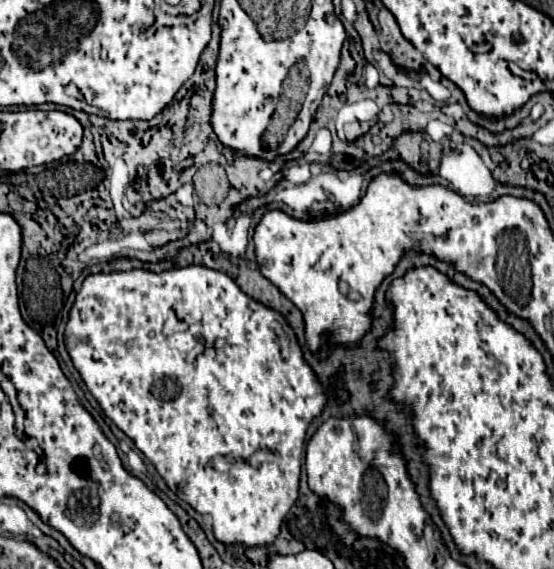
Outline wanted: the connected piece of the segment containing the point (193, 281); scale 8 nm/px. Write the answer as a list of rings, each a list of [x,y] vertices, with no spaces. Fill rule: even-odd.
[[[190,265],[190,267],[184,267],[184,269],[170,269],[170,271],[164,271],[164,273],[152,273],[152,271],[142,271],[142,269],[140,271],[128,271],[128,273],[108,273],[108,275],[98,273],[98,275],[86,277],[84,283],[82,283],[82,291],[78,293],[78,299],[76,299],[72,311],[70,311],[64,341],[66,341],[66,349],[72,357],[74,367],[82,375],[88,391],[100,403],[102,411],[118,425],[118,429],[122,429],[136,443],[136,447],[156,467],[156,471],[166,481],[166,485],[182,501],[192,505],[192,509],[196,509],[200,515],[210,515],[212,517],[214,537],[220,543],[224,543],[224,545],[246,545],[246,547],[266,547],[266,545],[272,545],[276,541],[276,537],[280,535],[282,521],[286,519],[290,507],[298,499],[306,429],[308,429],[310,421],[316,415],[320,415],[320,411],[326,403],[326,395],[324,395],[322,385],[318,383],[314,371],[306,365],[306,361],[302,357],[302,351],[296,343],[294,331],[288,327],[288,323],[284,321],[284,317],[280,313],[276,313],[276,311],[264,307],[262,303],[254,301],[252,297],[248,297],[234,283],[234,279],[230,279],[226,273],[214,271],[214,269],[208,269],[208,267],[200,267],[200,265]],[[168,311],[174,311],[178,321],[186,323],[184,331],[178,331],[178,333],[172,333],[172,335],[162,333],[164,323],[168,319]],[[280,345],[288,345],[288,359],[282,359]],[[214,455],[226,455],[230,461],[234,461],[234,465],[230,467],[228,473],[220,473],[218,469],[214,469],[214,465],[212,465]]]

